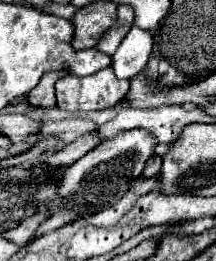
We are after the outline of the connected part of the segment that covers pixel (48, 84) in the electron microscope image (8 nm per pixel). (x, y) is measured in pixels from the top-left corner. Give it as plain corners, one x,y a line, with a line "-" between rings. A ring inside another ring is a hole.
58,71
58,73
46,73
40,83
28,93
28,103
32,107
44,107
44,109
52,109
56,107
56,95
54,95
54,83
64,77
66,71

